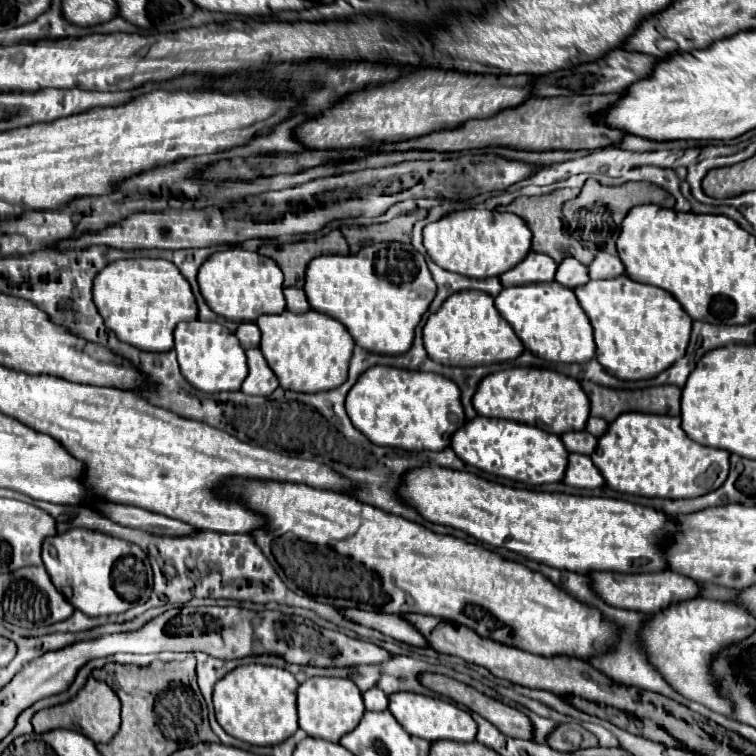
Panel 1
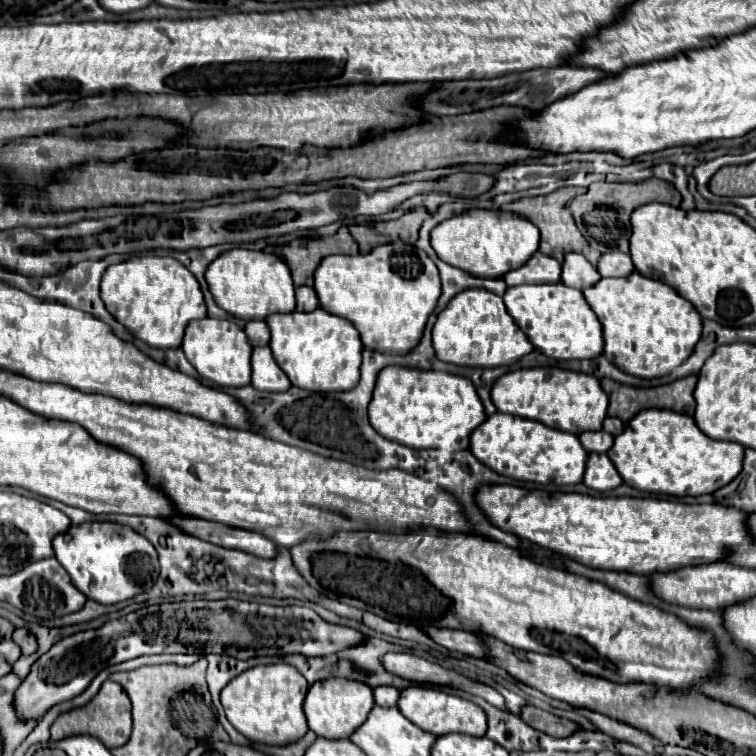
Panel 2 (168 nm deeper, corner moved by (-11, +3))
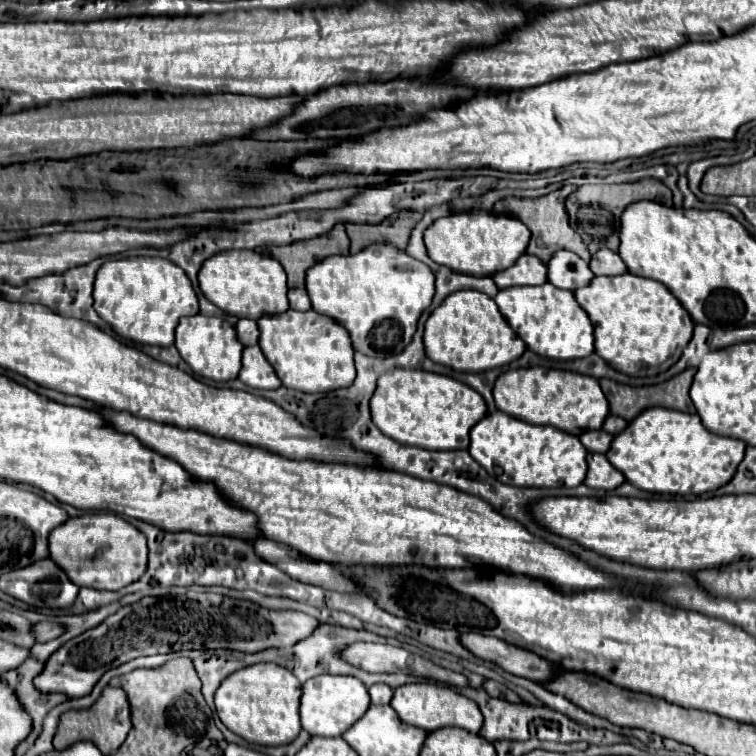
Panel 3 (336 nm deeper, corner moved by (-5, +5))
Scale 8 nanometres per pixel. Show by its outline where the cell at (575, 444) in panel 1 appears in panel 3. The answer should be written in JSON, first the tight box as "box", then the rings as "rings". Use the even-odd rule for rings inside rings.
{"box":[579,429,613,453],"rings":[[[599,429],[599,431],[585,431],[579,439],[581,439],[581,443],[585,445],[587,451],[591,451],[591,453],[607,453],[609,447],[611,447],[613,435]]]}

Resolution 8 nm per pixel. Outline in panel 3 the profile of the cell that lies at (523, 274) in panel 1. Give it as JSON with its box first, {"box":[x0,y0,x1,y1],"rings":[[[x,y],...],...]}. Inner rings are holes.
{"box":[493,253,547,289],"rings":[[[525,253],[509,269],[495,273],[493,281],[499,289],[507,289],[513,285],[543,285],[547,283],[545,273],[547,273],[547,267],[541,263],[541,259]]]}

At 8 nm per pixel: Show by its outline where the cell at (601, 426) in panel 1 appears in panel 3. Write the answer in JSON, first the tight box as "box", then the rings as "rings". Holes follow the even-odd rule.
{"box":[603,415,627,435],"rings":[[[609,415],[609,417],[605,419],[605,423],[603,423],[603,431],[611,433],[611,435],[621,433],[625,427],[627,427],[627,421],[621,419],[621,417],[615,417],[615,415]]]}

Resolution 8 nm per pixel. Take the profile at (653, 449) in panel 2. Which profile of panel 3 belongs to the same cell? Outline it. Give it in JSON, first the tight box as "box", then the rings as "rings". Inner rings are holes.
{"box":[607,407,745,495],"rings":[[[653,407],[645,409],[641,415],[637,415],[625,431],[621,431],[607,453],[609,463],[619,469],[629,483],[643,491],[651,493],[673,493],[673,495],[701,495],[707,491],[715,491],[729,483],[729,479],[735,475],[737,465],[741,463],[745,455],[745,443],[733,437],[721,437],[711,431],[707,431],[699,419],[699,415],[689,415],[673,409]]]}

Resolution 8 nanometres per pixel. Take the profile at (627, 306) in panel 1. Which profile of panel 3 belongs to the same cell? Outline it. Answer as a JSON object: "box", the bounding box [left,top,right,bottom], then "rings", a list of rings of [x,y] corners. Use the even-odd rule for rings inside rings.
{"box":[575,273,693,377],"rings":[[[631,273],[615,275],[615,277],[595,277],[587,287],[575,291],[577,303],[589,315],[595,329],[595,353],[603,357],[613,369],[631,375],[631,377],[651,377],[667,371],[681,357],[685,345],[693,335],[693,321],[689,313],[681,307],[681,303],[671,295],[671,291],[645,277],[637,277]]]}

